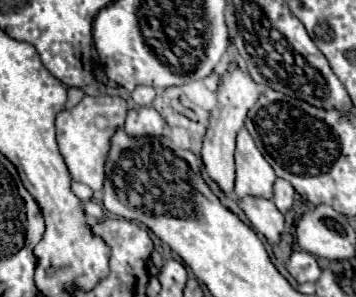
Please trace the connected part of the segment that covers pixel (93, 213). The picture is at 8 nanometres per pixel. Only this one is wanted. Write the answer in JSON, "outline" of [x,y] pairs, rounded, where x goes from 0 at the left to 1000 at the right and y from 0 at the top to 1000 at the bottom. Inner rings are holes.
{"outline":[[[250,673],[250,680],[233,687],[233,700],[239,700],[239,721],[244,721],[244,734],[250,734],[256,747],[278,747],[278,741],[289,734],[289,707],[284,707],[284,694],[278,694],[272,680]]]}

